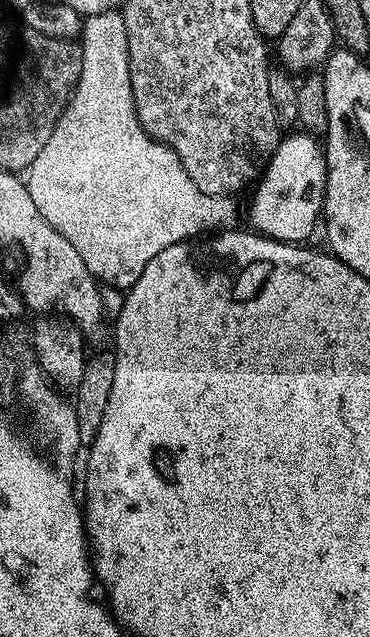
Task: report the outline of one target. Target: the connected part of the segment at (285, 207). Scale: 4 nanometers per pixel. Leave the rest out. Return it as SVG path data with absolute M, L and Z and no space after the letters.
M308 131L296 132L290 137L289 134L282 136L277 150L263 170L263 176L256 182L252 190L253 202L249 205L248 224L264 237L305 243L313 233L313 224L316 221L318 224L323 213L327 163L322 142Z

